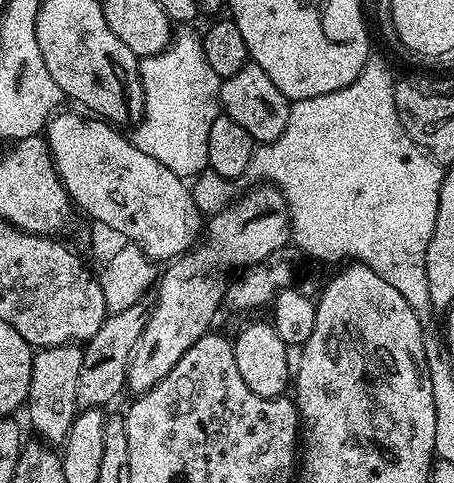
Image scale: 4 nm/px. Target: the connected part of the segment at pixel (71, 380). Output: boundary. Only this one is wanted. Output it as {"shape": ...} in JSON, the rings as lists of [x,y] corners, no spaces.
{"shape":[[[60,344],[33,352],[31,386],[29,387],[29,424],[42,441],[60,445],[68,436],[79,411],[79,366],[83,366],[83,351],[77,344]]]}

